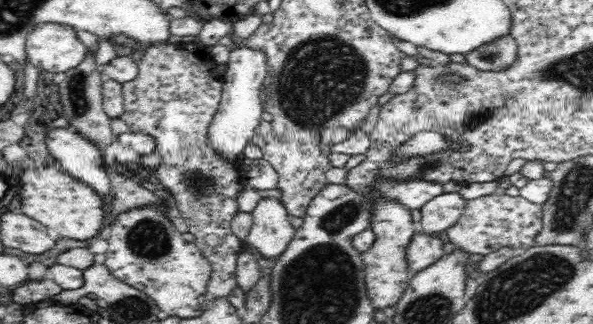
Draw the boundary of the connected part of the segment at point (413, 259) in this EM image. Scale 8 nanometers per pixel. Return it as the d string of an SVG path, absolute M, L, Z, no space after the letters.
M418 231L406 248L406 261L410 275L434 265L442 256L442 241Z

